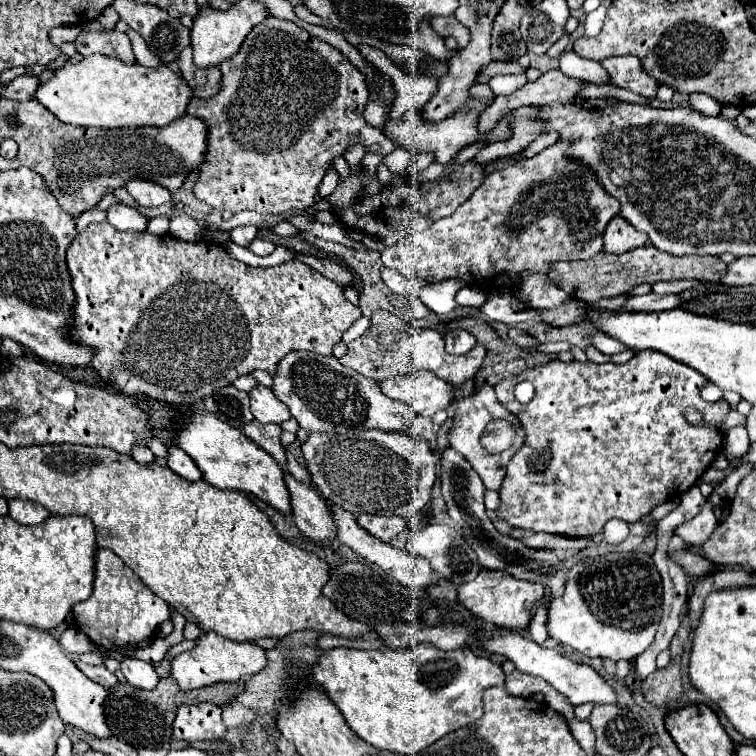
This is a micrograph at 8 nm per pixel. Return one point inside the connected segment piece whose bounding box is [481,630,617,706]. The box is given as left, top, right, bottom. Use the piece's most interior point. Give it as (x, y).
(580, 683)

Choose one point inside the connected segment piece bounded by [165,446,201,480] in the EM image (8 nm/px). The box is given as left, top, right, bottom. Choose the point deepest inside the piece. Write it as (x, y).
(176, 460)

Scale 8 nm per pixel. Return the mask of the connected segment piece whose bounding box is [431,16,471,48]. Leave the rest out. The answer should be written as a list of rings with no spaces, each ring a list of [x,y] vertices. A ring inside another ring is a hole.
[[[435,16],[431,20],[431,28],[439,36],[453,36],[459,42],[459,48],[465,48],[469,44],[469,28],[465,28],[461,22],[455,20],[455,16]]]

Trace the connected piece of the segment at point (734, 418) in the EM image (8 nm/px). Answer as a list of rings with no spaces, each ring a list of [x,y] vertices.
[[[731,410],[731,412],[727,414],[727,418],[719,424],[719,428],[725,432],[725,430],[729,430],[729,428],[733,428],[733,426],[743,426],[743,424],[745,424],[745,416],[739,414],[737,410]]]

